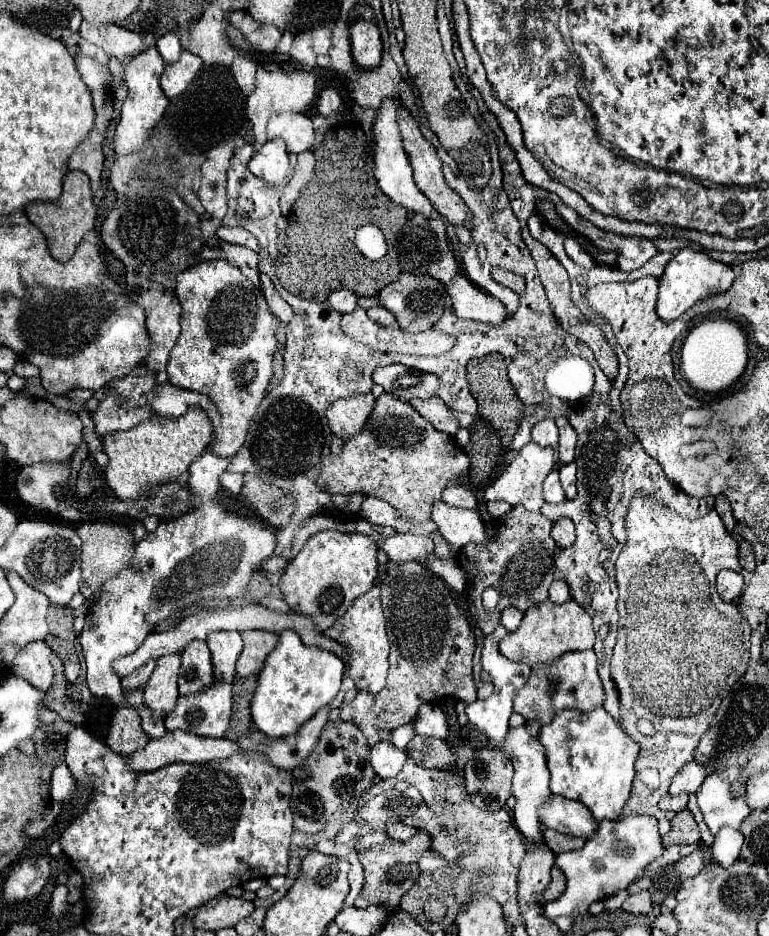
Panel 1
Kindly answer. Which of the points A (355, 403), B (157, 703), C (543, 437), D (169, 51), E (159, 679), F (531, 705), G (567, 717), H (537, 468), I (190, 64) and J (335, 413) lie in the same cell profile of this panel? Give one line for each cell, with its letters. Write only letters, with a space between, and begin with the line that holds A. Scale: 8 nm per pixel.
A J
B E
C
D
F
G
H
I

